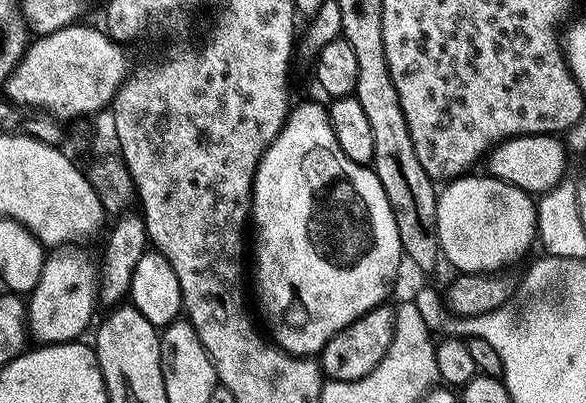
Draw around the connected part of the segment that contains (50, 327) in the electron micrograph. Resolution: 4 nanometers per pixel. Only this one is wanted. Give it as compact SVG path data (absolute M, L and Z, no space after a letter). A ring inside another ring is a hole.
M76 246L69 247L67 250L56 250L56 252L45 259L40 277L36 280L36 285L26 300L28 309L28 330L33 341L41 345L46 344L67 344L77 341L79 336L88 326L92 318L92 310L96 308L98 264L91 260L81 249Z

